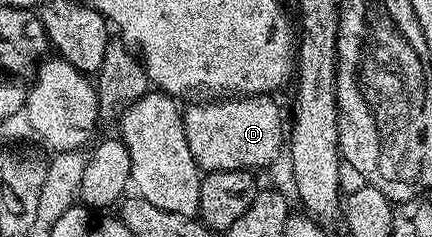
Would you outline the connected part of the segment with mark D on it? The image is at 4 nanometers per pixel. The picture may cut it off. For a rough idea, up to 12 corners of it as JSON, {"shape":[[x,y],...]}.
{"shape":[[276,98],[182,110],[207,173],[260,171],[285,149]]}

